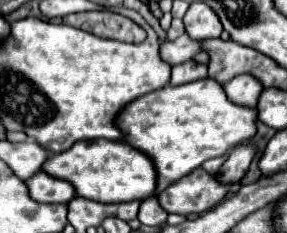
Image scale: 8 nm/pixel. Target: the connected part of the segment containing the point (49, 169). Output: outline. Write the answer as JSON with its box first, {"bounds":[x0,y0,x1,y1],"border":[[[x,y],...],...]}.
{"bounds":[44,139,158,203],"border":[[[106,139],[78,141],[76,147],[52,155],[44,163],[44,171],[52,177],[72,183],[76,195],[100,203],[144,201],[156,193],[156,179],[158,179],[154,163],[144,151],[130,147],[124,141],[106,141]]]}

